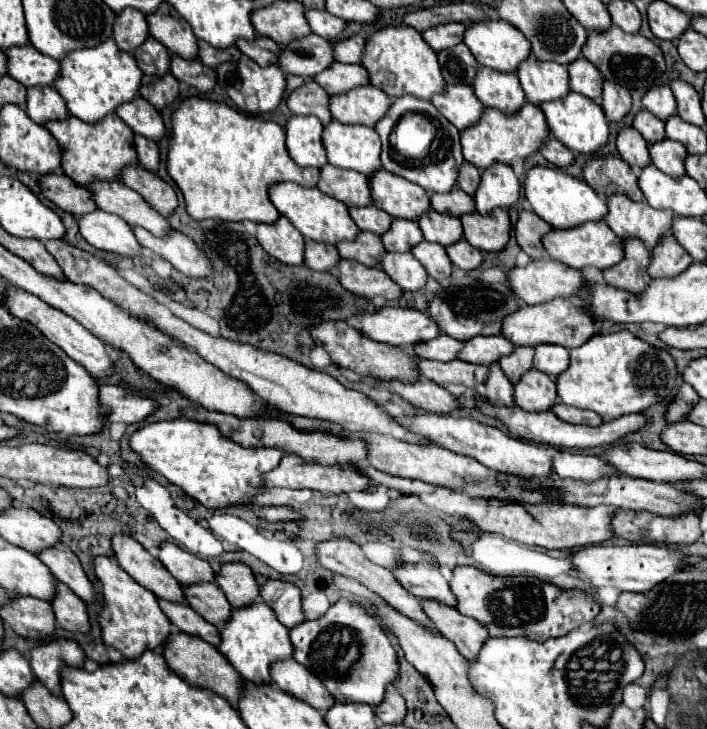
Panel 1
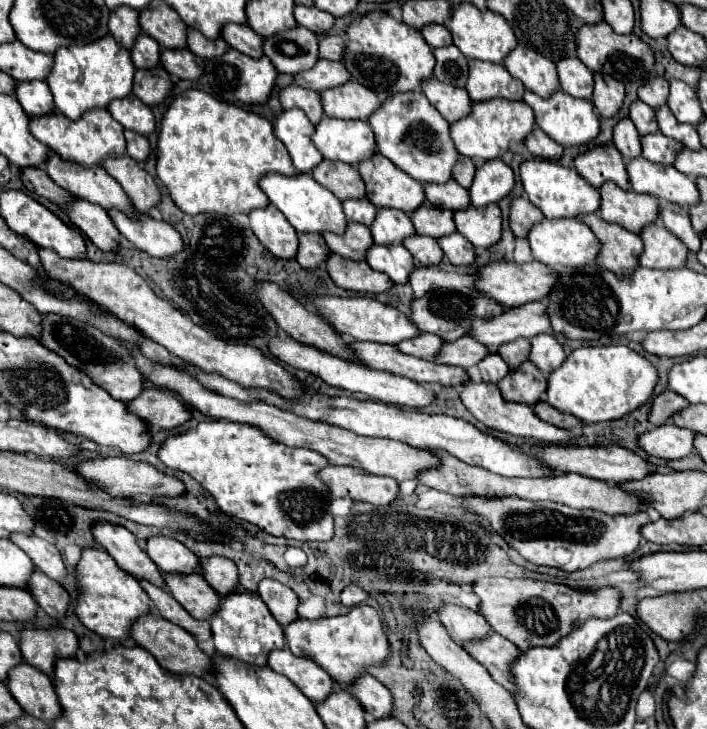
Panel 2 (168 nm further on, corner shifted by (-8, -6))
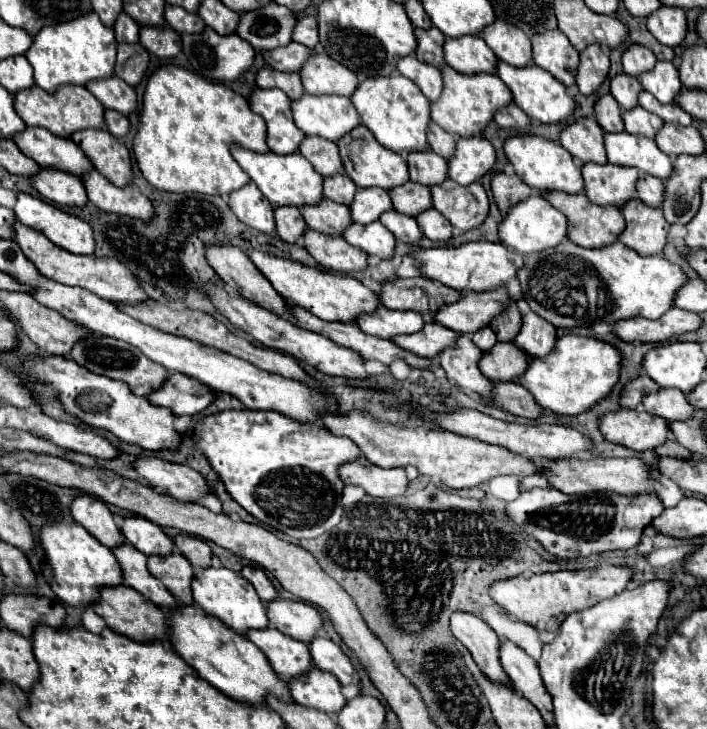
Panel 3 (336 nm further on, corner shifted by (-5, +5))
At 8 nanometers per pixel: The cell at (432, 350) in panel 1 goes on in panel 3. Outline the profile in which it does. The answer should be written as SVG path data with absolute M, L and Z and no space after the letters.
M382 307L378 313L370 313L370 317L358 317L358 327L368 335L392 339L402 333L416 333L424 327L424 319L414 311L392 311Z

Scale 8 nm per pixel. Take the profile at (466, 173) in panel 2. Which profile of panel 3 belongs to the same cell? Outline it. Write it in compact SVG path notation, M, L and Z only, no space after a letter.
M430 123L430 149L432 149L434 153L438 153L438 155L442 155L444 159L448 159L448 157L452 157L452 153L454 153L454 143L456 143L454 135L444 133L438 125Z

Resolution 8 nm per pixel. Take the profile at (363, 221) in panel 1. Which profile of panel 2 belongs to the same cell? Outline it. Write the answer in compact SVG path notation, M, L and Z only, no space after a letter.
M367 198L363 200L345 200L343 202L343 210L345 210L345 216L349 222L359 222L359 224L373 224L375 220L375 214L377 214L377 208L373 204L369 204Z

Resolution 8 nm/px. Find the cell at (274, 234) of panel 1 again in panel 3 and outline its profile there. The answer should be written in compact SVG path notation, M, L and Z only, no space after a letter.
M248 181L242 189L230 193L228 205L234 215L252 229L260 233L274 231L274 207L270 201L266 201L266 197L262 197L260 189L256 189L252 181Z

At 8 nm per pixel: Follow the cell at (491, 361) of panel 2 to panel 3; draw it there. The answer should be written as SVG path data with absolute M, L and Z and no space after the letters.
M490 327L486 329L478 329L478 333L472 335L472 341L482 349L482 351L490 351L496 345L496 335Z

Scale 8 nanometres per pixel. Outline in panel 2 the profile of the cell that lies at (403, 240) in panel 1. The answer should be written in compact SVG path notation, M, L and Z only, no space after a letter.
M381 208L377 212L371 232L373 232L373 240L383 246L389 246L395 242L401 244L405 238L415 236L411 218L405 212L397 212L393 208Z

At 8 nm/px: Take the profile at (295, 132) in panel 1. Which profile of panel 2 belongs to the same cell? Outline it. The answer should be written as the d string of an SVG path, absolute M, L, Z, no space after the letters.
M285 110L275 120L275 136L281 138L285 148L291 154L293 166L305 174L311 174L313 168L323 160L317 152L311 136L313 124L301 110Z

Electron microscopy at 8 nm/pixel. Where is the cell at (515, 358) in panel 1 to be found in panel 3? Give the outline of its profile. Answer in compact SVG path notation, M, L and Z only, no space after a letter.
M506 305L506 313L500 313L494 317L496 321L490 323L492 331L496 333L498 341L514 341L520 325L522 325L522 315L516 305Z

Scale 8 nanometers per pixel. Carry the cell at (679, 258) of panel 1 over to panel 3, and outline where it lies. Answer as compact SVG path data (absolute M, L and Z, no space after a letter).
M638 199L622 205L620 211L626 219L626 229L618 239L638 255L660 255L666 245L666 229L670 229L662 211Z

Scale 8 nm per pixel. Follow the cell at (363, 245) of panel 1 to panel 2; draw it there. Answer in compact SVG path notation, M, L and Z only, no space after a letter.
M355 222L347 224L347 230L343 236L325 232L323 238L335 254L349 258L349 260L357 260L357 262L367 258L367 250L373 244L373 234L369 232L369 228L363 224L355 224Z

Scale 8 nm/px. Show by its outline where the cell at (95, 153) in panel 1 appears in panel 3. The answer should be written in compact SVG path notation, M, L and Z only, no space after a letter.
M32 85L28 89L14 93L14 109L26 125L46 127L48 131L52 131L58 137L70 137L74 131L104 125L102 103L82 85L78 89L74 89L74 85L62 85L62 89L58 89L58 93L42 93L42 89L38 89L38 85Z

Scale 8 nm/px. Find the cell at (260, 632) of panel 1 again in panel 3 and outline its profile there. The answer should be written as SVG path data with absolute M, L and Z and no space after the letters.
M206 567L206 569L194 569L192 579L192 597L198 607L202 607L206 613L218 617L222 623L226 623L230 629L242 633L248 629L264 629L268 627L266 617L266 605L256 595L254 587L236 571L230 571L226 567Z

